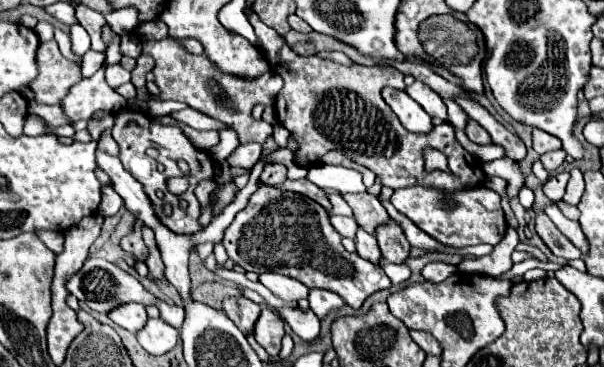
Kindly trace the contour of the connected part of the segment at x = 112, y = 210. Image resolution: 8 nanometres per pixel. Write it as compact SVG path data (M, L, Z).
M96 169L96 173L98 173L98 177L100 177L100 181L104 181L104 197L102 197L102 203L100 203L100 209L98 209L98 213L102 215L102 217L108 217L108 215L116 215L118 213L118 209L122 207L122 197L114 191L114 187L112 187L112 183L110 183L110 177L102 171L102 169Z

